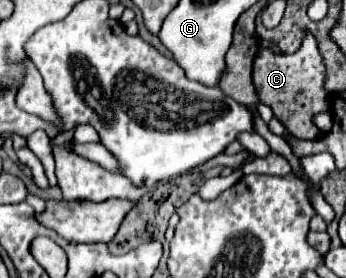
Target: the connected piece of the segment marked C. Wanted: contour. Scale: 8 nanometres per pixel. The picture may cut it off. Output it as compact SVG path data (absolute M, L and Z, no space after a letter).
M305 35L299 51L293 55L271 55L271 51L259 51L253 61L253 85L259 103L273 109L273 115L285 125L285 129L297 139L315 139L321 131L313 125L311 117L321 111L329 111L329 93L323 89L325 67L319 55L317 43L311 35Z

